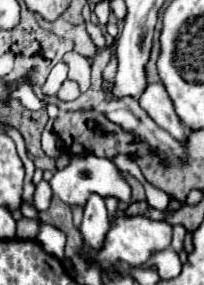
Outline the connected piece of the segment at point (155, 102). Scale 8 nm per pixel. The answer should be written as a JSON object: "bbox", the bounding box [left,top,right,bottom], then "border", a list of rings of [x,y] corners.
{"bbox":[139,84,187,142],"border":[[[147,84],[139,98],[139,106],[147,112],[149,118],[155,120],[157,126],[167,130],[175,140],[183,142],[187,138],[187,130],[175,114],[173,102],[161,84]]]}

